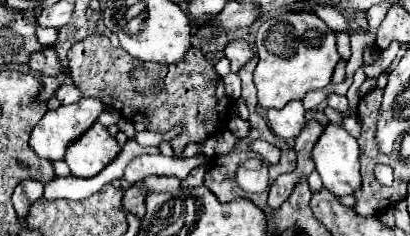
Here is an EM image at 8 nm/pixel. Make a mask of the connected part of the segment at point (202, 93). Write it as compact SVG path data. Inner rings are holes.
M91 34L71 46L69 68L71 80L83 96L99 96L107 108L119 110L127 120L135 120L135 112L143 114L145 128L159 134L181 126L181 134L169 140L175 156L181 156L189 142L203 144L213 136L217 132L217 122L225 122L231 104L213 62L207 60L199 48L191 48L179 64L167 66L135 60L123 52L123 48L111 46L107 36Z

